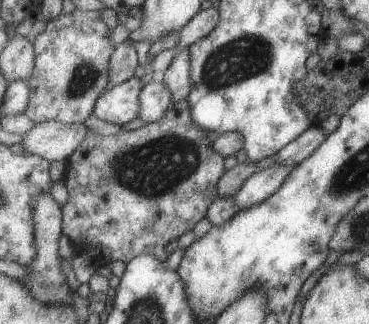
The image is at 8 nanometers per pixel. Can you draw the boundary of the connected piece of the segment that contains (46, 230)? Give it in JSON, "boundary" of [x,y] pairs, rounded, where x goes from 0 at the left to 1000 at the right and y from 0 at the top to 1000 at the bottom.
{"boundary":[[[133,593],[106,599],[87,627],[89,670],[98,688],[100,793],[89,802],[79,846],[60,861],[73,877],[84,904],[117,935],[168,938],[192,932],[192,886],[165,836],[165,781],[160,781],[160,738],[173,722],[173,651],[160,627],[144,614]]]}

